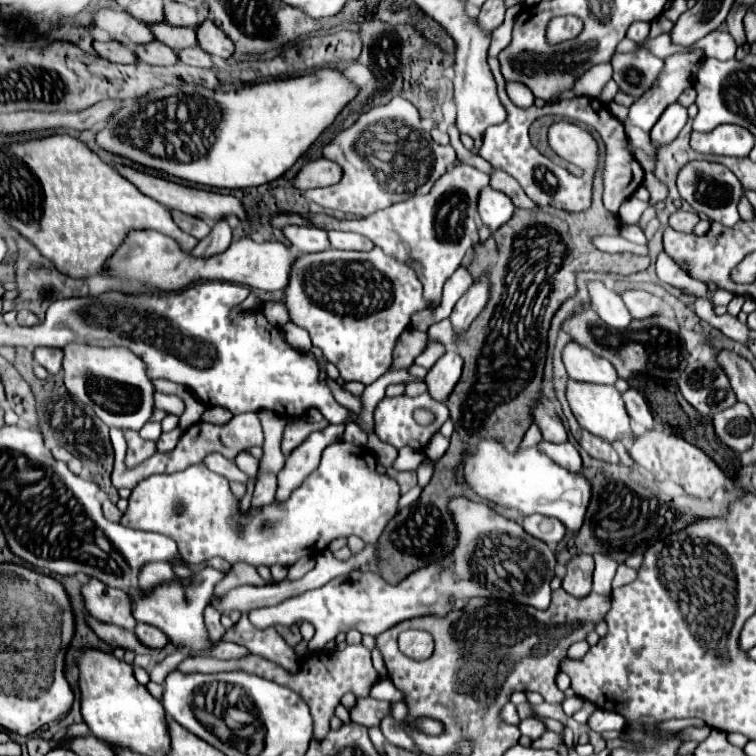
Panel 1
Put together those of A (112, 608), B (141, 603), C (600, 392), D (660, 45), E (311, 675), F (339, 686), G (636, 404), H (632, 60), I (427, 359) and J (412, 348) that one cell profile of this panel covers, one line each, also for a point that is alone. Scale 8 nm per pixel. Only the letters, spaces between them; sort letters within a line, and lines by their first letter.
A
B
C
D
E F
G
H
I
J

